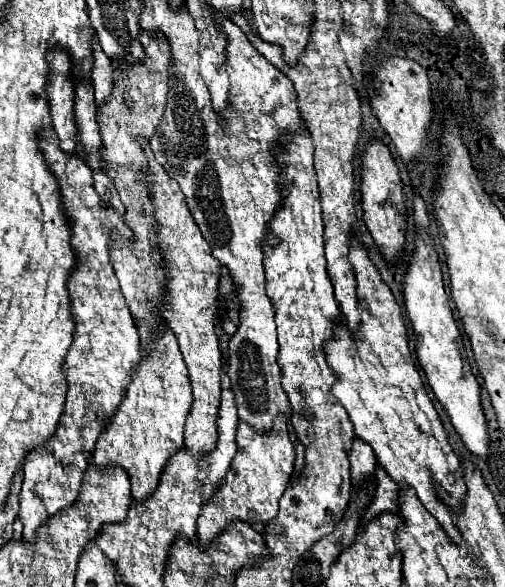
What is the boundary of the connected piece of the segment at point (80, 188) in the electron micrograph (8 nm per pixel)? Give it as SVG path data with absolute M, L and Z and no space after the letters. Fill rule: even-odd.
M55 132L43 140L43 154L47 156L47 164L51 164L55 176L59 176L59 186L63 188L63 198L67 200L67 216L71 216L73 224L71 244L79 256L79 264L67 286L71 294L71 312L75 316L75 340L65 360L71 388L67 392L63 424L59 426L59 436L55 436L51 444L39 448L39 452L35 452L37 456L31 456L31 460L23 464L25 478L19 492L19 520L23 522L23 540L27 542L37 540L37 528L43 522L59 510L75 504L89 460L95 452L95 444L105 432L107 422L111 422L111 416L115 416L125 398L127 386L141 364L137 328L131 320L129 306L121 294L109 258L111 234L117 232L131 240L131 228L125 224L123 216L103 208L97 192L93 190L91 168L79 156L65 154L59 148Z

